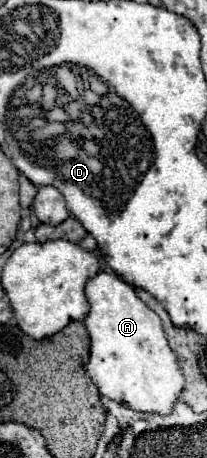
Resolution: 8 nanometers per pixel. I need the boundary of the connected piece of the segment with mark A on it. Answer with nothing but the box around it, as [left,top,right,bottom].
[84,272,184,416]

